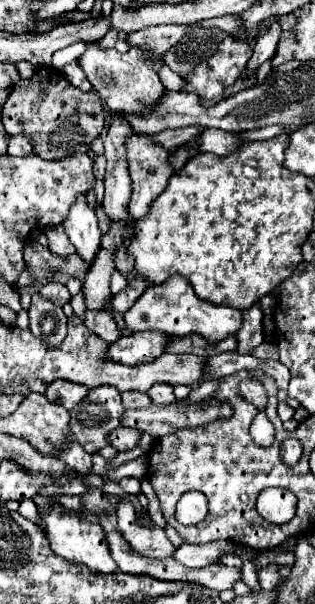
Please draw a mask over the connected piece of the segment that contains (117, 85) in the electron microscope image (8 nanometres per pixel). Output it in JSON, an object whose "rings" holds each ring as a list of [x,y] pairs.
{"rings":[[[89,46],[85,54],[77,60],[87,74],[87,80],[93,84],[93,90],[101,96],[101,100],[111,110],[121,110],[125,114],[133,114],[143,118],[147,110],[153,110],[161,98],[165,96],[167,88],[161,84],[159,70],[163,66],[163,60],[151,52],[151,48],[133,46],[129,52],[119,54],[115,48],[101,50],[97,46]]]}

